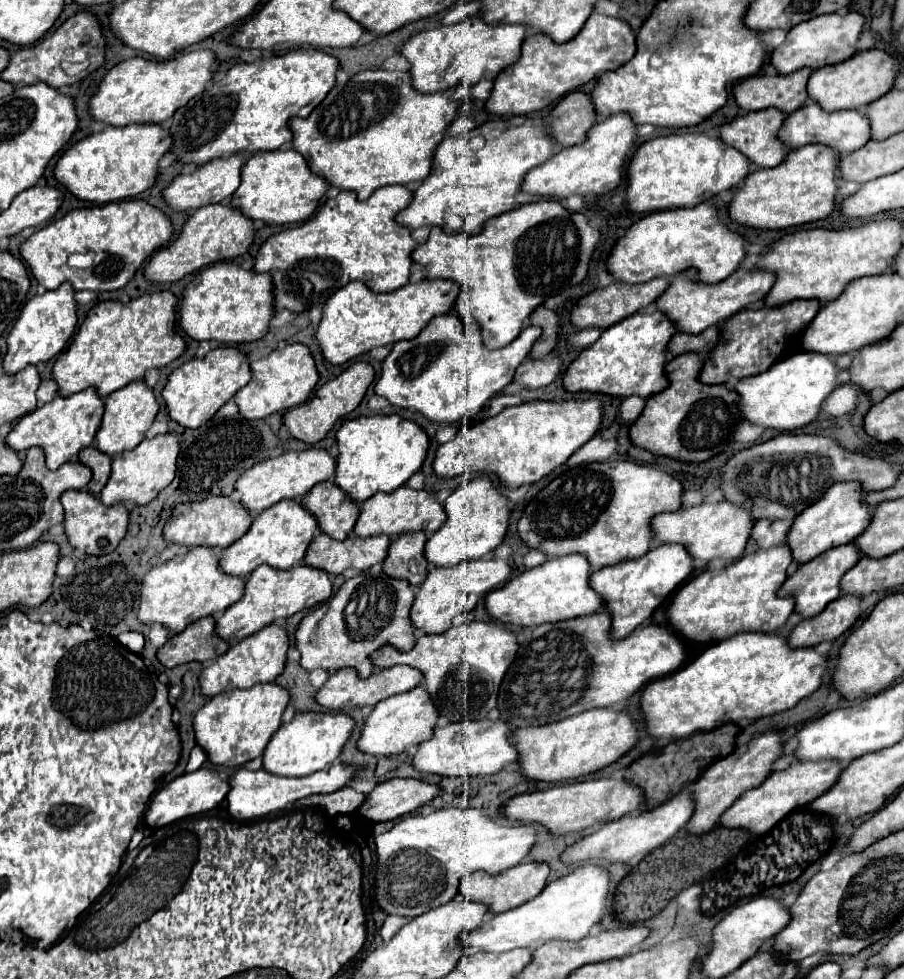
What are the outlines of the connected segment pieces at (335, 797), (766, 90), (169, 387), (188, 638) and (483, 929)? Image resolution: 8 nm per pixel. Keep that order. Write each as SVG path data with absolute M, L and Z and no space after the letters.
M342 787L342 789L328 793L328 795L312 795L312 797L300 799L300 801L294 803L294 807L298 807L298 805L320 805L330 815L338 815L338 813L356 811L356 807L360 807L364 797L366 797L364 793L358 793L352 787Z
M812 69L794 71L790 75L748 77L732 85L732 95L740 109L760 111L776 107L782 113L796 111L808 97L806 83Z
M218 347L204 359L192 359L174 369L168 377L166 387L162 389L168 417L186 429L196 429L208 421L230 397L234 397L236 391L248 383L248 379L252 379L250 361L240 349Z
M212 617L192 623L192 627L186 627L180 635L170 637L166 645L158 649L156 653L158 661L164 667L172 669L192 661L206 663L224 655L224 651L228 649L228 643L216 635L214 627L216 623Z
M582 865L574 873L548 883L544 891L536 895L534 899L530 899L528 903L516 909L510 909L506 913L492 915L478 929L462 933L460 941L464 947L490 951L490 953L502 953L516 947L536 949L540 943L546 943L552 939L578 941L580 937L586 937L590 927L596 925L600 917L607 913L610 901L608 873L594 865Z

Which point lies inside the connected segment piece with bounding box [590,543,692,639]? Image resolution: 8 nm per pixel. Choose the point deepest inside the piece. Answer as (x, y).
(631, 590)

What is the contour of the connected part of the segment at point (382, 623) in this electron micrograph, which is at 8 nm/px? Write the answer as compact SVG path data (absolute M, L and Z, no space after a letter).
M360 573L348 581L344 581L340 585L340 589L328 599L324 601L318 609L310 611L298 625L296 629L296 649L300 653L300 665L306 671L312 669L326 669L328 673L334 673L338 669L356 669L358 677L364 679L366 675L372 673L372 663L368 663L368 655L384 645L392 645L398 651L408 651L412 649L412 643L416 643L414 639L414 631L408 623L408 607L412 605L412 595L414 589L408 587L408 583L398 581L398 579L388 579L386 575L380 577L372 577L370 573Z

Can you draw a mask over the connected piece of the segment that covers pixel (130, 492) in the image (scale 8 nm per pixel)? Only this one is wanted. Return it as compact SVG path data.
M172 433L158 435L154 439L144 439L136 449L124 451L112 459L112 473L106 487L100 491L100 501L104 505L116 505L134 501L136 505L150 503L172 479L178 459L178 437Z

